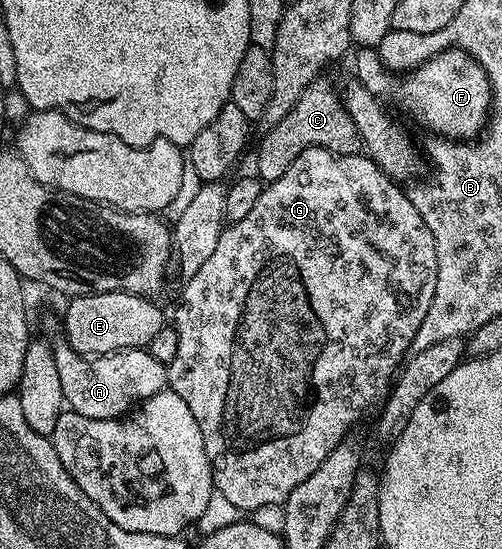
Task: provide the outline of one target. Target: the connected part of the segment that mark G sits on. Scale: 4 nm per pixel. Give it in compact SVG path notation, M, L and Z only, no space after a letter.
M309 146L295 156L279 180L262 189L248 216L226 225L219 236L219 244L215 244L215 252L211 252L203 268L184 283L175 321L175 360L167 364L167 386L187 400L187 408L191 408L191 416L195 416L199 424L199 432L203 432L203 448L213 469L215 490L243 512L252 512L261 505L282 505L289 494L331 456L333 449L350 437L349 429L368 410L376 411L386 401L410 353L415 332L419 332L419 324L423 324L423 316L427 316L427 308L431 308L435 296L437 249L435 236L431 236L431 228L427 228L423 216L419 216L419 208L415 208L408 193L397 186L400 185L388 178L364 153L336 154L327 148Z

